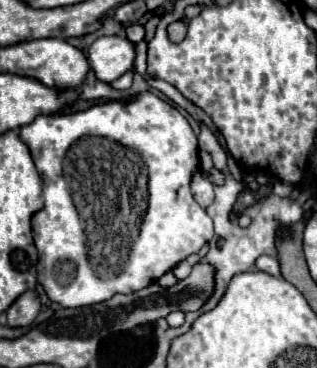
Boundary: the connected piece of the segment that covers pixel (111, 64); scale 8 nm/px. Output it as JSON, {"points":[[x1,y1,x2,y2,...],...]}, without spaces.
{"points":[[117,35,99,37,89,47,87,61,97,79,111,83,133,67,135,45,129,39,121,39]]}

